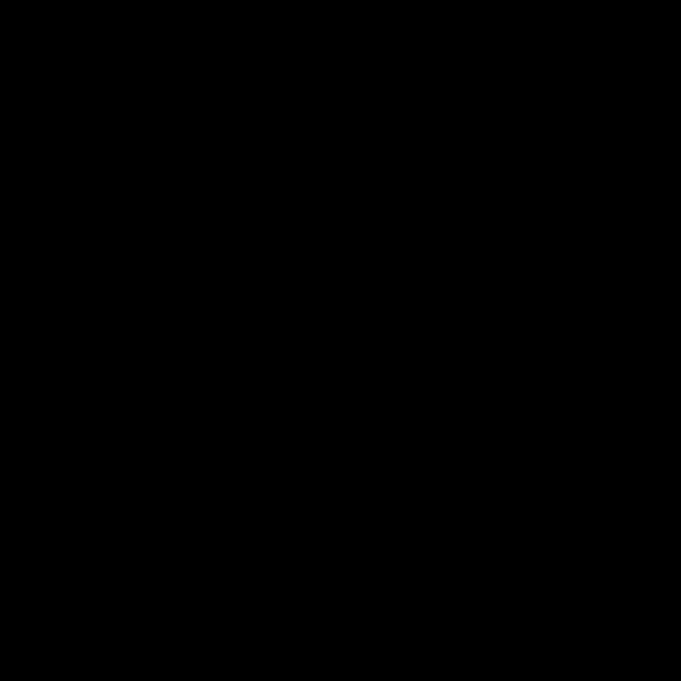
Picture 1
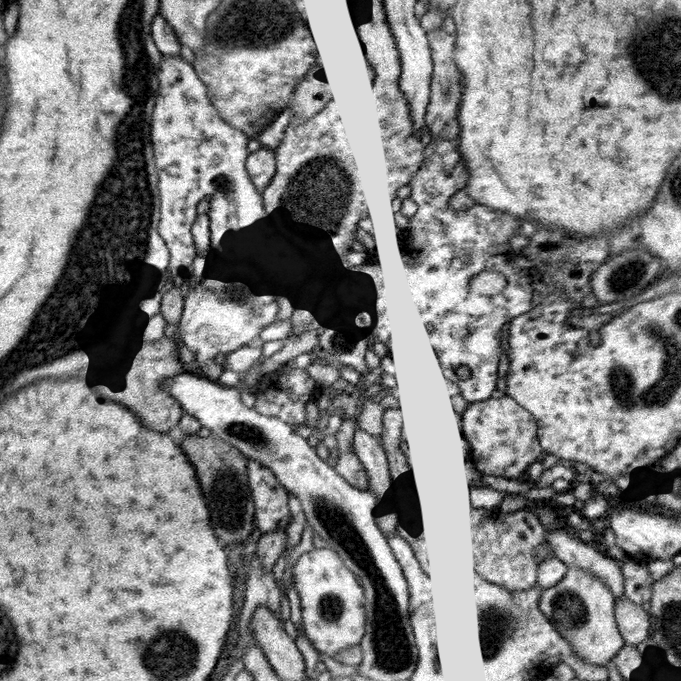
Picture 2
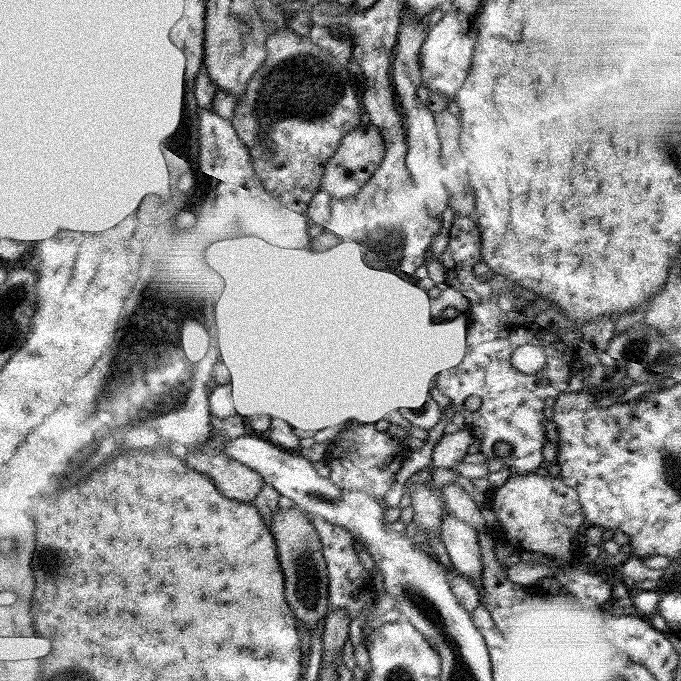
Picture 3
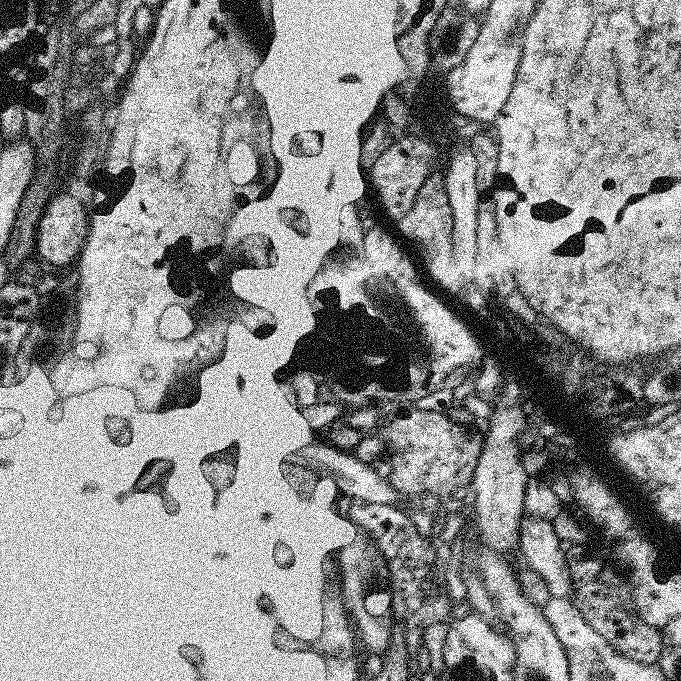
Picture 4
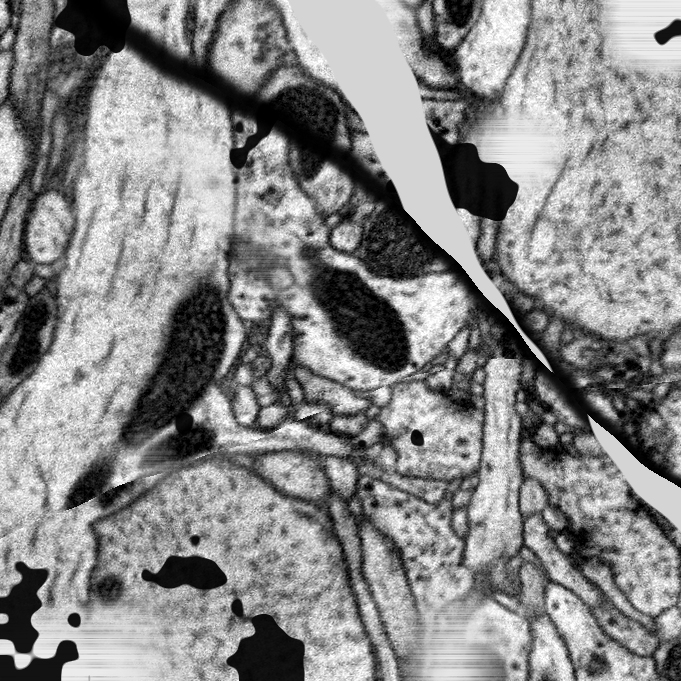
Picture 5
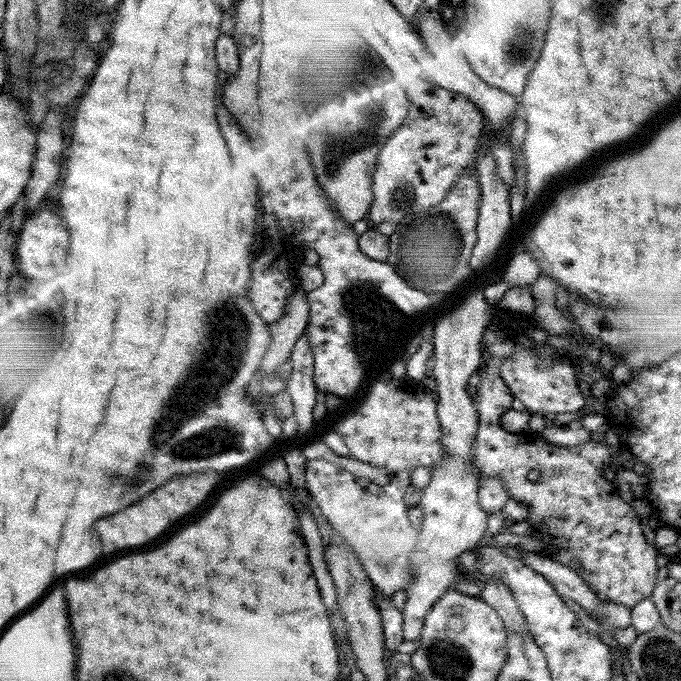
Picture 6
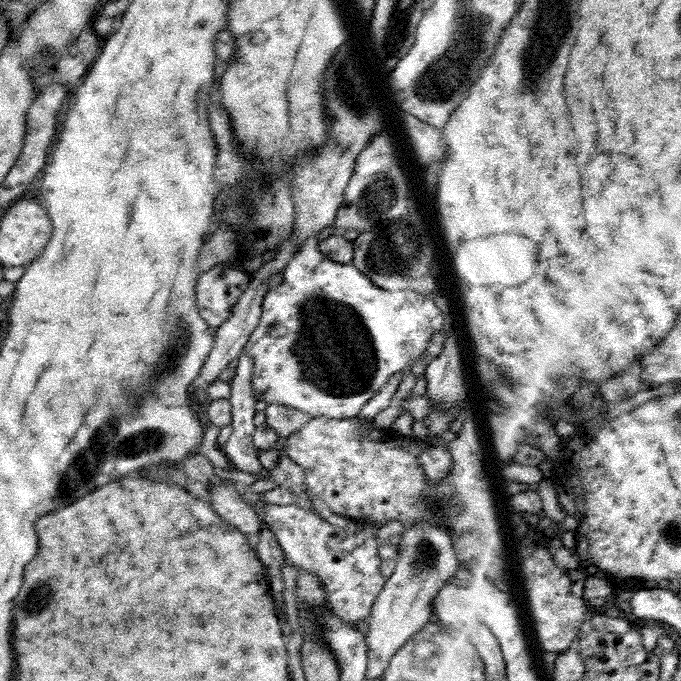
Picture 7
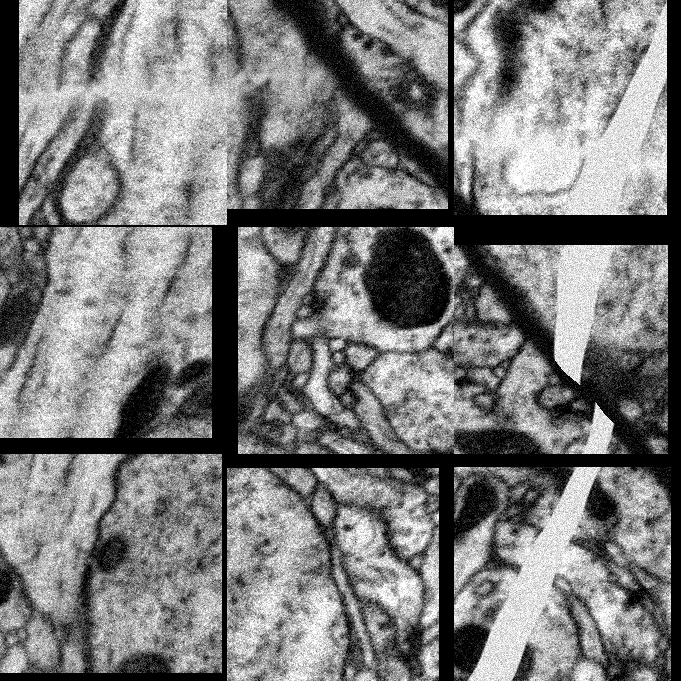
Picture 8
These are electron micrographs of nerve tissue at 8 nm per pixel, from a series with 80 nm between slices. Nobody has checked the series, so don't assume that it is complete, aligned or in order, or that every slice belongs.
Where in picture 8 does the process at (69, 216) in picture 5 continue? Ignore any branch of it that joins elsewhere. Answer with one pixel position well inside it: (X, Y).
(90, 189)

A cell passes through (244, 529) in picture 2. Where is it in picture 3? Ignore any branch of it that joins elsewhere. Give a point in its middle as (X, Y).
(298, 545)

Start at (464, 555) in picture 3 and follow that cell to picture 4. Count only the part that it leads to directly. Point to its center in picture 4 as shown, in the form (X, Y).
(545, 551)

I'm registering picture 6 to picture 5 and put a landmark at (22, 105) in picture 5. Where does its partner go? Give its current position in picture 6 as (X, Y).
(8, 120)

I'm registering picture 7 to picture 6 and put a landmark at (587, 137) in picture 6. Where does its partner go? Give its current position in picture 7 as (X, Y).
(508, 166)

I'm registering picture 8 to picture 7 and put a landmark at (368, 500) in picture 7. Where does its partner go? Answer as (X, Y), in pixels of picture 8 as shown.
(449, 430)

